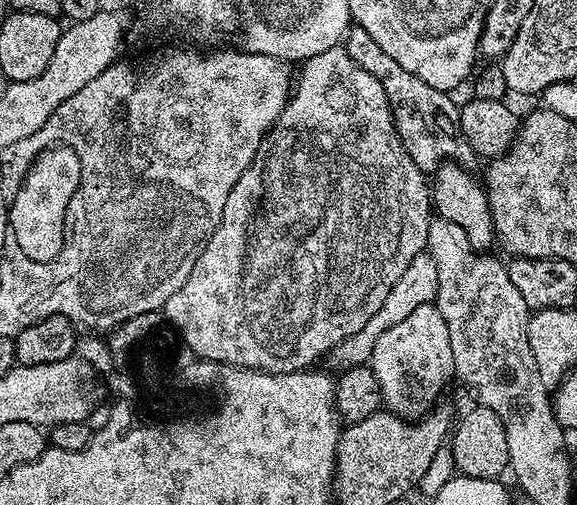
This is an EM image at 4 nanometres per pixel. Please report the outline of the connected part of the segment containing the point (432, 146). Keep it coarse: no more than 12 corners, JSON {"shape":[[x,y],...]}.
{"shape":[[360,26],[348,57],[386,91],[396,133],[423,173],[476,159],[459,104],[400,69]]}

